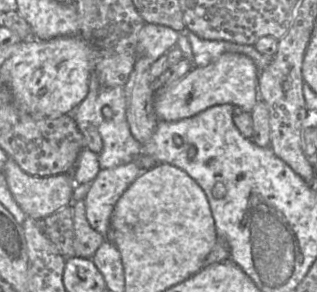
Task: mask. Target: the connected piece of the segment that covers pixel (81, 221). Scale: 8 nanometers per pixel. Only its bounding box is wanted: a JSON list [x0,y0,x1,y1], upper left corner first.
[69,200,106,258]

